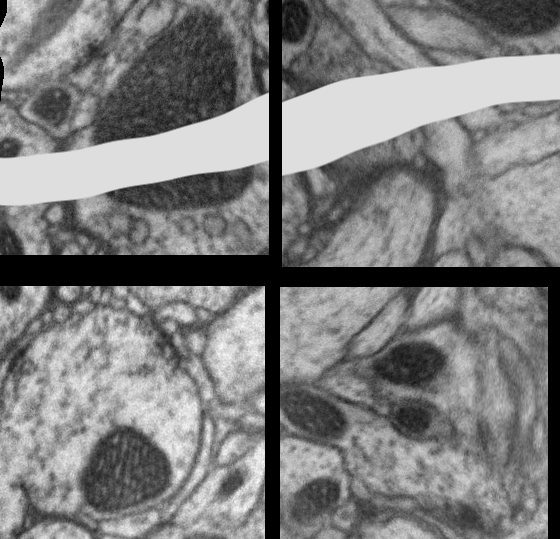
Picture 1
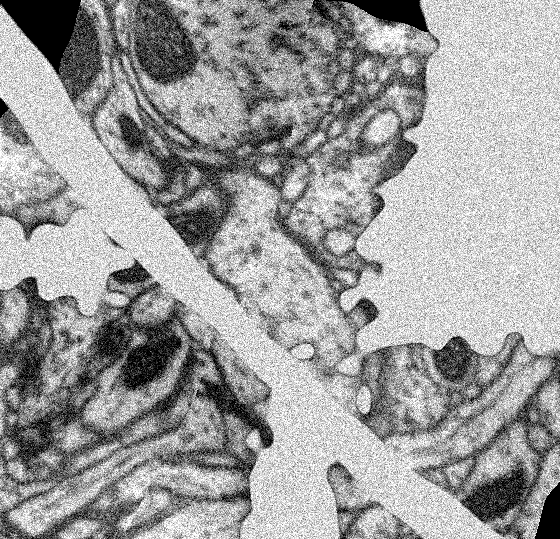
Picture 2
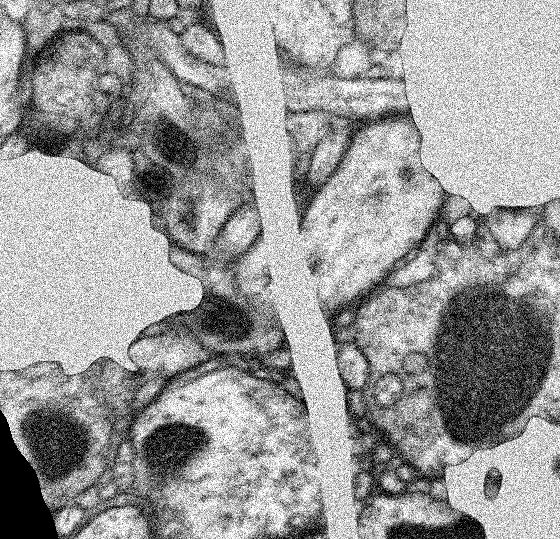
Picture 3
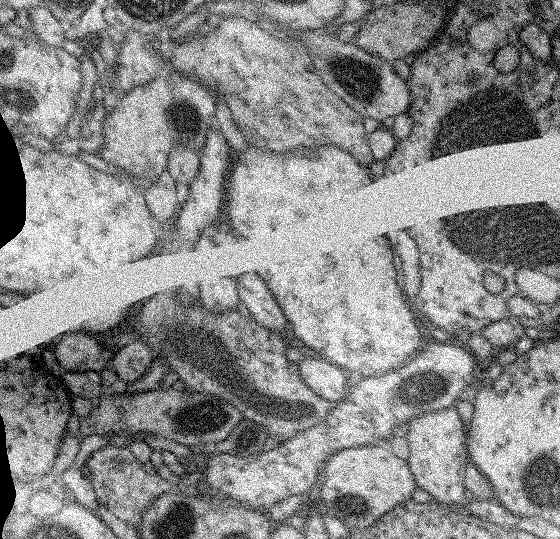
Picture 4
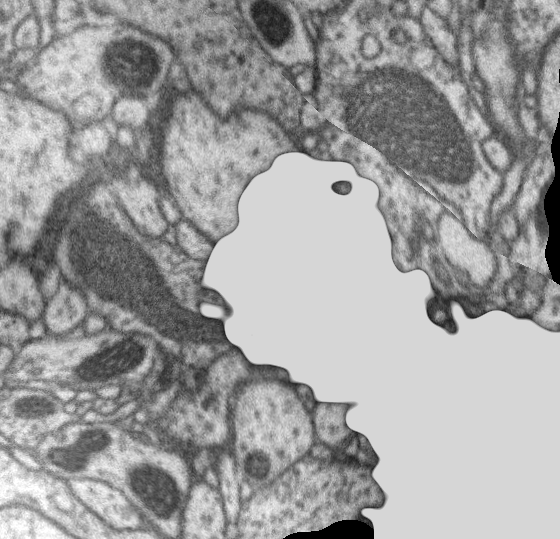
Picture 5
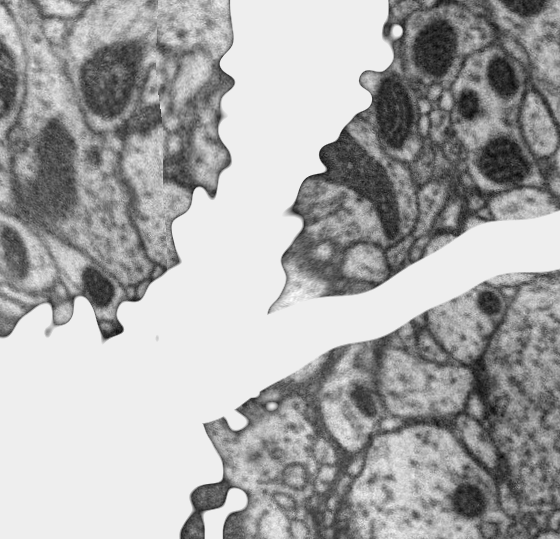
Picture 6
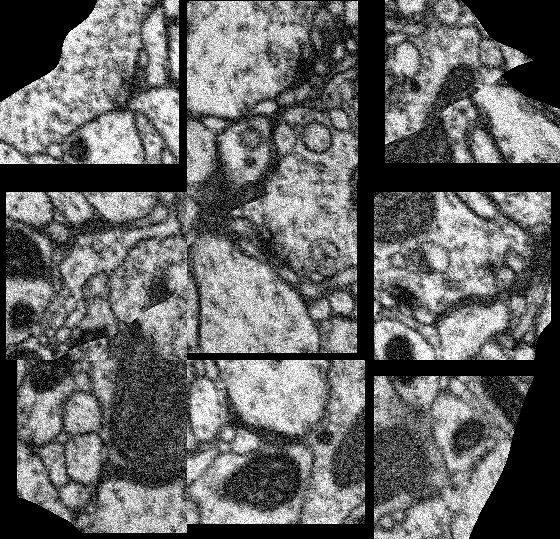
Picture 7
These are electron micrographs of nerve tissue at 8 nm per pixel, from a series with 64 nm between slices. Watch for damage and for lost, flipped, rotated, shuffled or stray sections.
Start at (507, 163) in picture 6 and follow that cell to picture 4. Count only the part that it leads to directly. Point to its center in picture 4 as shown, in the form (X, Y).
(230, 538)

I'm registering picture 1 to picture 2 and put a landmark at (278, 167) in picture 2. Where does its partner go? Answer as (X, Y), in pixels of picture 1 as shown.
(196, 332)

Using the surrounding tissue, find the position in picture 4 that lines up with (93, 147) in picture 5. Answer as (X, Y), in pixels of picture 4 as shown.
(157, 212)

